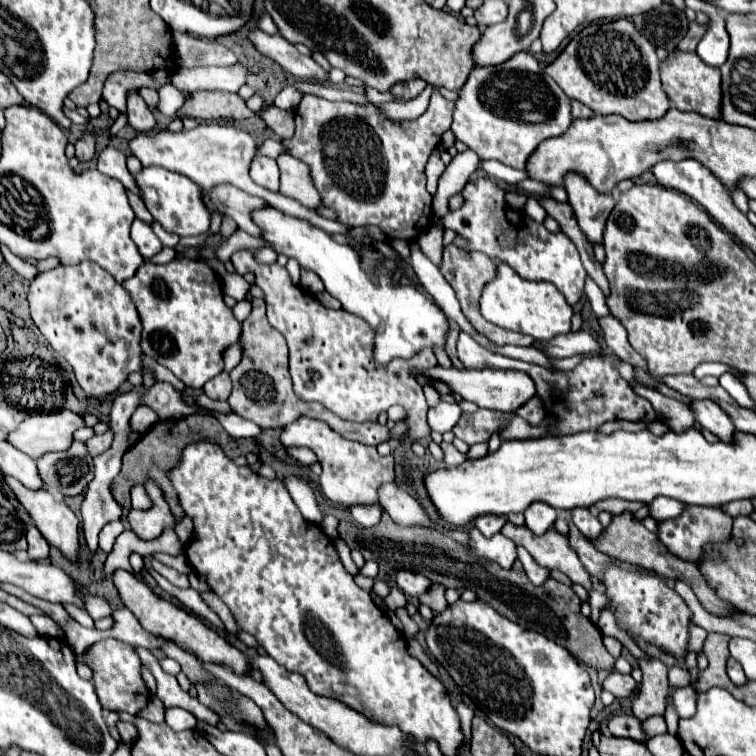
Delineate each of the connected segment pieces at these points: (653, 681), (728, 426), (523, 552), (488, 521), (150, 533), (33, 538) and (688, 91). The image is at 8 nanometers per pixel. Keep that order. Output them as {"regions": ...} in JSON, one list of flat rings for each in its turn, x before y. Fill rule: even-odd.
{"regions":[[[659,659,639,661,643,671,641,691,633,697,633,715,639,721,647,721,653,715,665,715,665,705,669,697,667,667]],[[693,399,691,409,695,413,695,421,703,427,709,429,713,435,717,435,723,441,731,441,735,427,731,419,725,415,725,411,711,399]],[[517,547,517,553,519,553,519,561,523,563,523,569,525,569,529,581,531,581,533,585,543,585,543,581,549,577,549,571,543,569,543,567,539,567,539,565,535,563,535,559,527,553,527,549]],[[477,517,475,519,475,527,483,533,483,537,493,537,495,533,499,533,501,531,501,527,503,527,503,523,505,523,505,517]],[[149,479,145,481,145,491,149,499,153,501,153,507,149,509,129,509,127,521,133,529,133,533,141,539,157,539,167,527,175,527,175,515,171,513,161,487]],[[31,525,27,529,27,541,29,541,29,559,31,561,45,561,49,557,49,543,43,539,39,529]],[[675,51,661,63,661,81,671,103,681,111,695,111,703,117,719,119,721,117,721,73,715,67,705,65,697,53,679,53]]]}

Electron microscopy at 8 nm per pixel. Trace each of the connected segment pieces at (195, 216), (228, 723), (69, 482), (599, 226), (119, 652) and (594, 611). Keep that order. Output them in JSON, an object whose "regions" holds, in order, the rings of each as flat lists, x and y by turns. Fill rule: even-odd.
{"regions":[[[143,167,141,173,135,175,137,185,143,191,143,201,149,209,149,213,153,215,153,219,157,219,165,231,169,233,177,233,179,237,193,237,193,235,203,235,209,231,211,227,211,211,207,209,207,205,203,203,203,191,187,177,167,171,163,167]],[[217,677,193,685,197,689,199,703,219,715,219,727,251,735,263,747,275,741,275,733,263,717,263,711,249,697,243,697]],[[73,441,71,447,65,451,53,451,53,453,41,455,37,459,37,467,43,483,59,489,63,495,79,495,93,477,93,457,87,453,83,441]],[[567,175,565,189,569,195,569,205,575,211,577,223,585,237,597,245,603,241,605,221,615,207,613,195,597,193,581,175]],[[103,639,93,643,87,649,87,665,93,671,93,683,97,689,97,697,107,711,127,711,131,715,137,715,143,707,149,703,149,689,145,687,139,667,141,661,137,653,131,649,131,645,117,641,117,639]],[[591,589,591,591,588,592,588,595,588,603,591,605,591,617,589,617,589,619,593,623,597,623,601,609,607,605,607,599,605,599,605,593,603,593,603,591,599,591,599,589]]]}

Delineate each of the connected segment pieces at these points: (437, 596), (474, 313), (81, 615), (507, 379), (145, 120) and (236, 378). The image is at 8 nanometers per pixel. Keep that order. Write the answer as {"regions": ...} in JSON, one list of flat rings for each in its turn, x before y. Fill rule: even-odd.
{"regions":[[[435,585,435,589,431,589,431,593,419,597,419,603,431,607,435,613,441,613,445,607,447,607,447,601,445,601,445,587,441,585]],[[447,245,445,251,443,251,443,261,439,265,443,277,447,279,447,283,455,289,457,293,457,299,461,303,461,309,465,313,465,317,471,321,471,325,483,333,485,337,489,337,489,341,493,341,495,345,521,345,521,347,529,347,533,345,533,337,527,337,523,333,515,333,515,331,507,331,507,329,501,329,497,325,491,325,479,311,479,297,481,297,481,291,483,291,483,285,487,281,491,281,491,277,495,277,495,263,481,251,465,251,465,249,459,249,457,245]],[[65,605,65,609,71,613,71,617,75,617,75,621,79,621,83,627,89,627,89,629,95,629,95,623,93,619,89,617,89,613,85,609,75,609,73,605]],[[433,367,429,371,425,371,427,377,435,379,435,381,443,381,451,387,453,393,459,393,463,399,473,401,475,405,483,407,483,409,491,409,491,411,503,411,503,413,513,413,515,409,519,409,525,401,529,401,535,395,535,383,531,381,531,377,523,371,495,371,495,369,443,369,443,367]],[[139,89,127,91,127,117,137,131,151,131,155,127,155,117,149,111,149,105,143,101]],[[265,305,263,309,253,307,251,315,241,325,243,325,243,331,241,331,239,341,243,343,243,349,241,349,243,355,241,355,241,363,231,371,233,391,227,399,233,413,257,423,261,429,287,427,299,417,313,417,313,419,321,419,323,423,327,423,333,431,337,431,345,439,353,439,353,441,367,443,367,445,379,445,381,441,389,439,389,429,385,425,371,423,371,421,367,425,355,425,355,423,335,417,323,405,309,407,309,403,299,401,295,397,291,389,291,377,289,377,289,365,287,365,287,345,283,337,269,325,265,317]]]}

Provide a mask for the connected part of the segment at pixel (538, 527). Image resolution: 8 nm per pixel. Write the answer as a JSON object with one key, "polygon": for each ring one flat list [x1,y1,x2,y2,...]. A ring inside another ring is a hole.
{"polygon":[[541,501,531,503,525,511,525,525,537,535,543,535,547,529,551,529,555,519,557,519,557,511]]}

